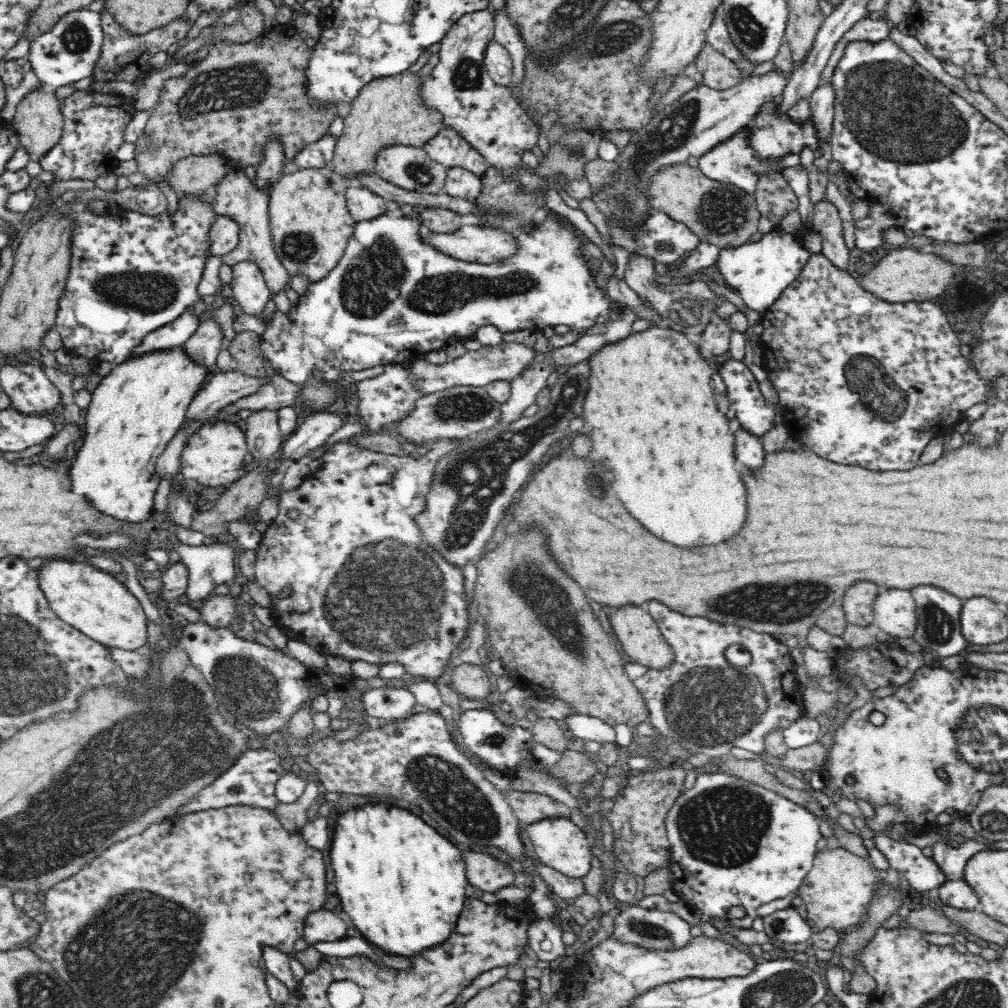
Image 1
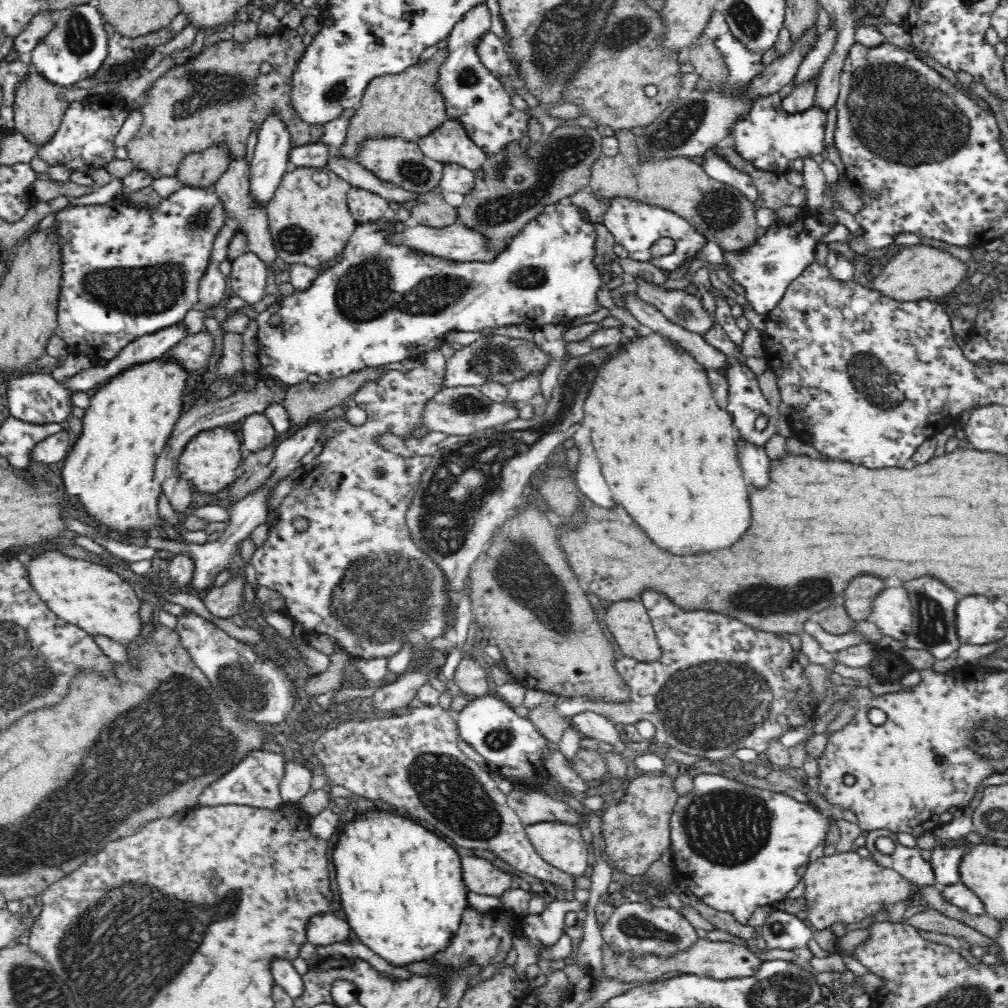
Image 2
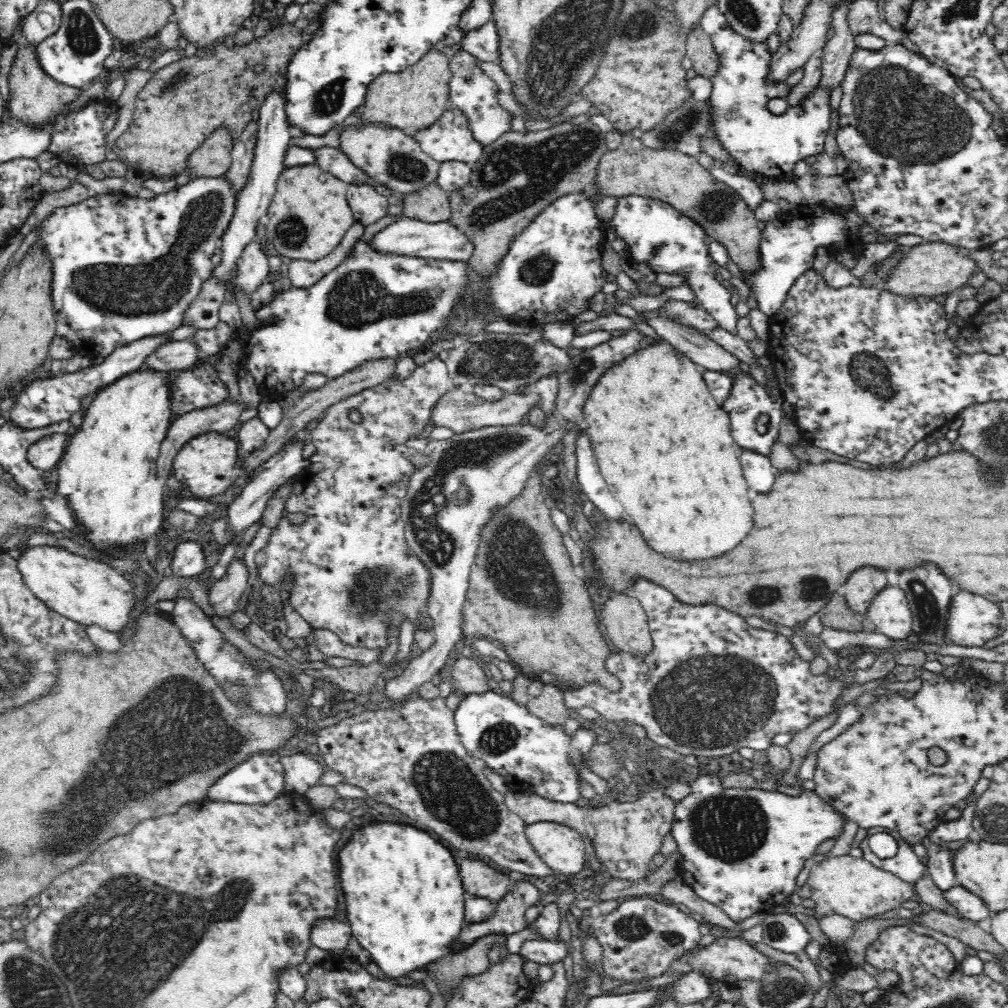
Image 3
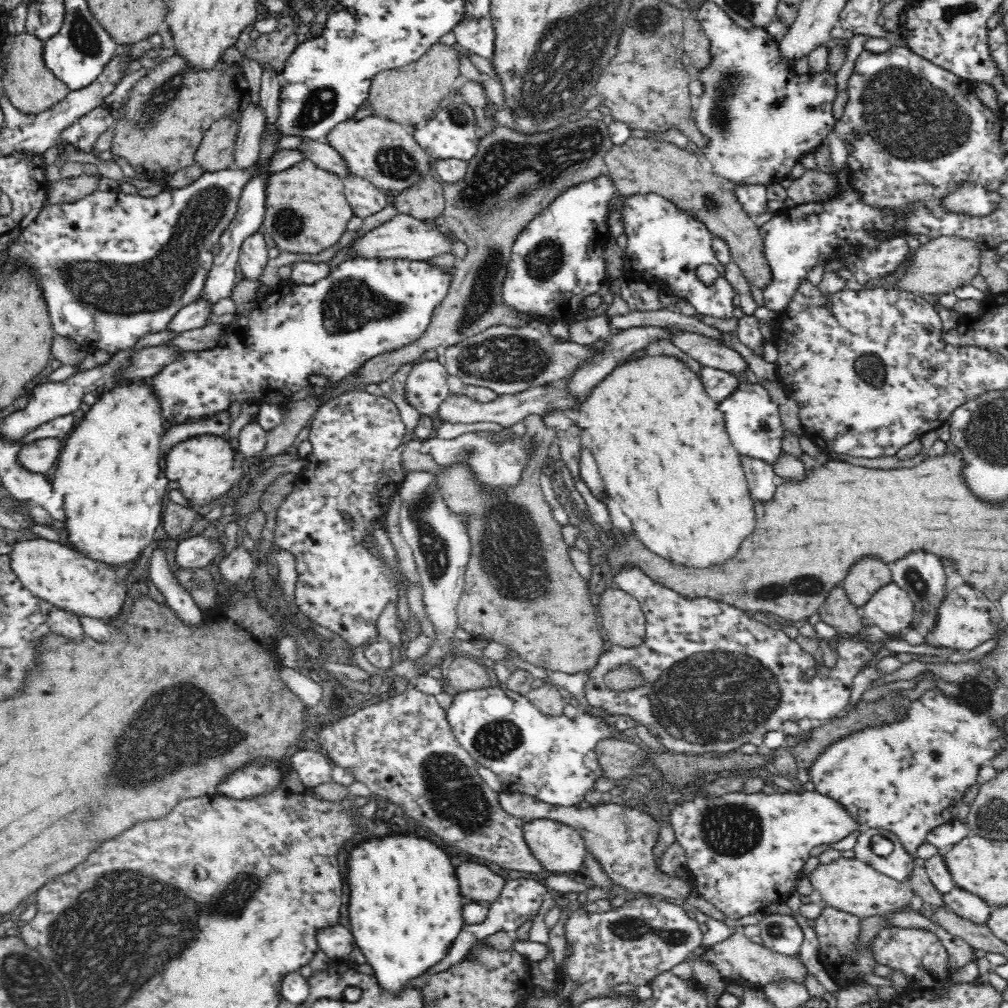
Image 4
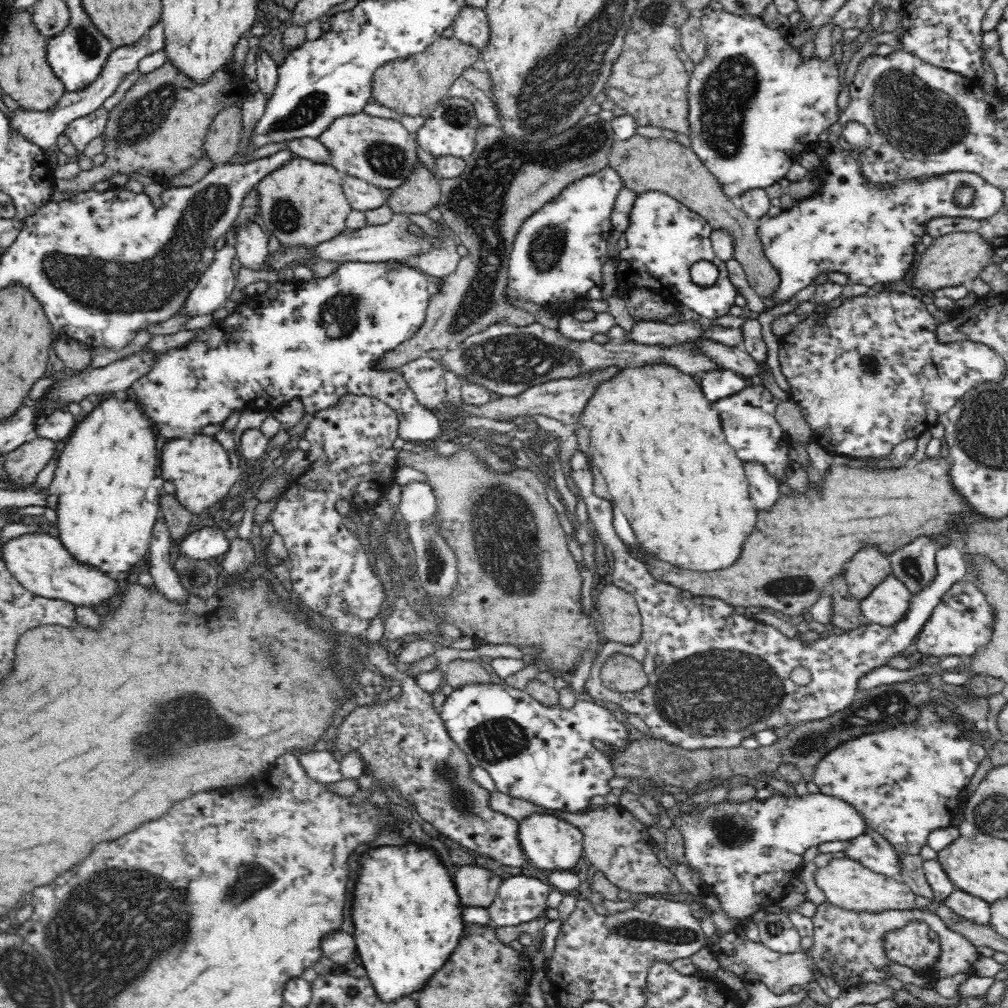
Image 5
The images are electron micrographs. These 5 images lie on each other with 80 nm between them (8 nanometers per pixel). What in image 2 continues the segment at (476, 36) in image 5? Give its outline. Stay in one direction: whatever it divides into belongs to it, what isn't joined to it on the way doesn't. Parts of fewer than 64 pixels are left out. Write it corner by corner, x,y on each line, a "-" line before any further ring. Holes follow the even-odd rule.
487,32
478,44
478,55
485,67
500,80
508,77
511,69
510,57
504,50
502,42
494,33

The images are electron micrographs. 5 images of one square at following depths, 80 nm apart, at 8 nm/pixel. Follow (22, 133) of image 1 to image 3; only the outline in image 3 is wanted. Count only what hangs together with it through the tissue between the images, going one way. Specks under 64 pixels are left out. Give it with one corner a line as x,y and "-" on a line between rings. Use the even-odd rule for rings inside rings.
26,44
20,46
18,58
14,62
9,76
9,108
12,116
18,121
32,127
41,129
50,125
51,120
62,114
64,107
73,103
83,93
83,88
76,89
74,86
66,86
56,82
49,74
42,69
38,62
37,44

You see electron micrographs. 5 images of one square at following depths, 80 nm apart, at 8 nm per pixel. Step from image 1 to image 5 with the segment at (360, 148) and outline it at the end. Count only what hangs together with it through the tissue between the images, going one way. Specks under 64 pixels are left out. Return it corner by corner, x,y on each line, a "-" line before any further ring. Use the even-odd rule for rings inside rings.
455,35
452,38
437,38
423,52
418,52
410,58
396,58
380,65
374,73
372,96
378,104
386,106
398,114
411,117
424,115
428,109
448,94
454,81
464,74
466,68
474,66
480,57
481,50
472,44
467,44

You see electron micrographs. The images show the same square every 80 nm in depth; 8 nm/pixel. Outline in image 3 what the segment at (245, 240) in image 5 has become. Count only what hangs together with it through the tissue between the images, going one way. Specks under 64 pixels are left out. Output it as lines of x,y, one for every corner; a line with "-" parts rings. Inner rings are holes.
252,241
236,262
232,286
244,291
250,299
252,293
266,282
268,270
268,256
258,241

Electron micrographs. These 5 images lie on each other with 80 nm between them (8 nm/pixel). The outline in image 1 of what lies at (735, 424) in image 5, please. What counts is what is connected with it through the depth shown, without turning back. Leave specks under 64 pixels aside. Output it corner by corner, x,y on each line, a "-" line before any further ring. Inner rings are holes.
731,358
722,366
716,367
715,372
722,377
726,385
729,410
736,414
737,425
755,437
762,438
769,433
776,426
776,410
765,406
767,400
746,365

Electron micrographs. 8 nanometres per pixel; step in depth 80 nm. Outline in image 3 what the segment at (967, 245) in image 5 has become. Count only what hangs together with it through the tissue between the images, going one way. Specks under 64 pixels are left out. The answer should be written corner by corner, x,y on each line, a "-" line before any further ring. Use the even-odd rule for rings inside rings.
923,242
919,245
913,246
910,249
908,248
905,253
906,256
904,256
904,258
902,258
902,260
900,260
894,268
892,268
892,272
890,272
890,274
888,274
888,278
884,280
884,286
882,286
882,288
884,288
884,290
894,290
894,294
906,294
908,298
919,296
936,296
936,294
946,294
946,292
952,292
953,290
956,290
956,288
960,288
960,286
966,282
966,278
970,278
970,276
974,274
974,270
976,270
977,267
977,262
972,260
973,253
971,254
971,257
968,258
968,256
964,256
964,254
962,254
962,252
960,252
960,250
958,250
958,248
954,245
948,246
948,244
938,244
938,242
936,242
936,244
926,244

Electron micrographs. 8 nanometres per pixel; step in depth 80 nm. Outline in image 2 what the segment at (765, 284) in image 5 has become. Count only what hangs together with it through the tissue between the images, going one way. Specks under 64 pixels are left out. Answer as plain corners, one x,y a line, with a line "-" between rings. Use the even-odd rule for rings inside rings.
616,130
613,136
618,140
619,153
613,157
602,154
590,166
588,186
592,192
610,199
627,197
670,209
690,222
707,241
714,241
730,253
745,250
757,241
757,206
735,186
710,178
702,164
686,157
646,158
642,162
631,130

